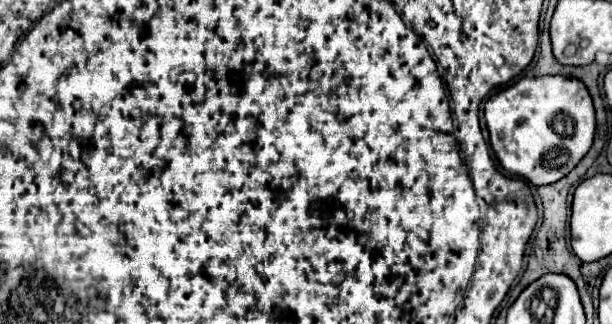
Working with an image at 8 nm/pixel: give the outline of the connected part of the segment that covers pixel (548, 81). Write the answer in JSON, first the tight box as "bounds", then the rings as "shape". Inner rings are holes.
{"bounds":[485,76,595,186],"shape":[[[525,76],[487,100],[485,122],[501,166],[535,186],[543,186],[569,174],[589,152],[595,134],[595,108],[587,86],[577,78]]]}

